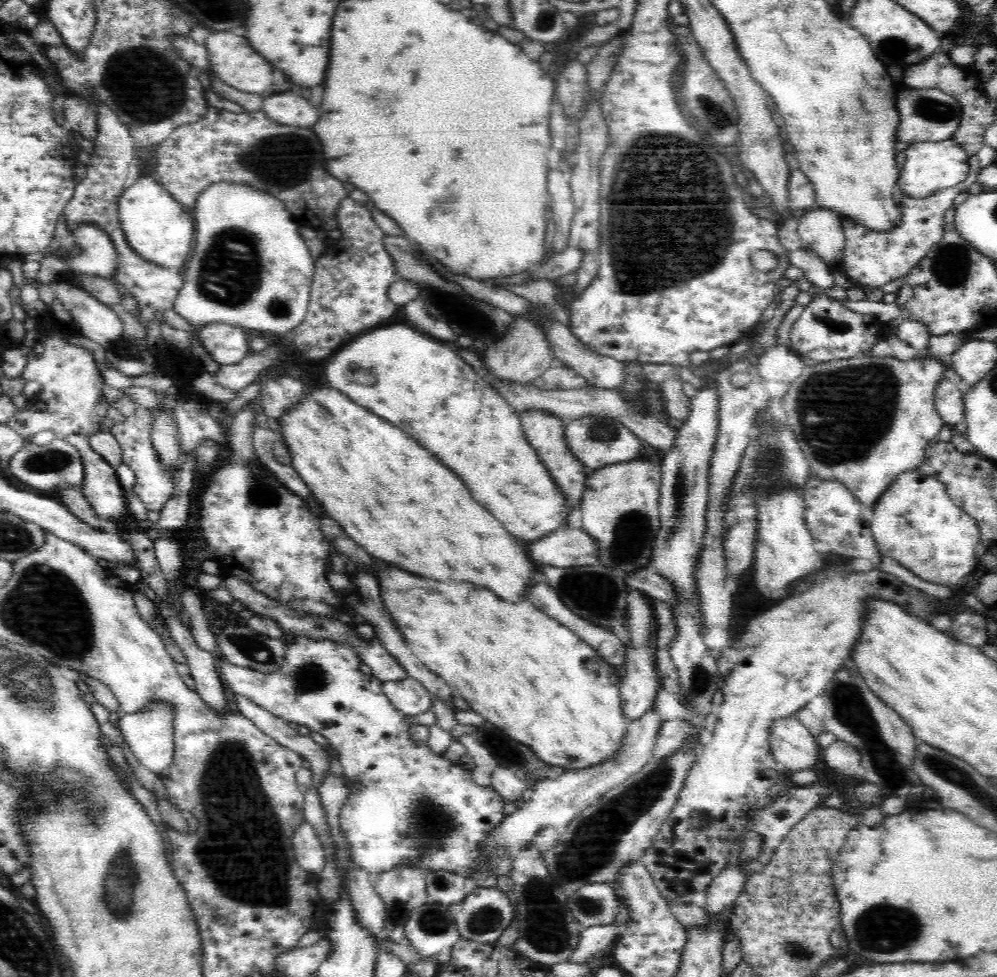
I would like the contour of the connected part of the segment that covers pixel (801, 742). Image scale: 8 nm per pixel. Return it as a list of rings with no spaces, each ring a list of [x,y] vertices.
[[[797,718],[778,719],[770,727],[769,740],[778,770],[791,775],[816,764],[820,747]]]

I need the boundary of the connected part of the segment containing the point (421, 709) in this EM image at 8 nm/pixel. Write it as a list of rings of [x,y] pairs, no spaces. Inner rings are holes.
[[[410,676],[400,681],[383,682],[383,691],[392,705],[404,714],[413,717],[432,710],[433,696],[419,680]]]

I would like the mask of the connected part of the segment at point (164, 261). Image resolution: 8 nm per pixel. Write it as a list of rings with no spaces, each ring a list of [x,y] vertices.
[[[152,173],[142,174],[134,184],[124,189],[119,200],[119,217],[128,245],[146,262],[173,268],[184,268],[187,264],[193,251],[194,222],[190,214],[184,212],[184,205],[172,197]]]

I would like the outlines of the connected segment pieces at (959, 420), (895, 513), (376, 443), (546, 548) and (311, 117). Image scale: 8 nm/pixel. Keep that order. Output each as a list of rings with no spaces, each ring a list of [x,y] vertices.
[[[942,378],[934,388],[934,405],[941,419],[947,425],[961,426],[965,420],[963,392],[954,383]]]
[[[917,469],[899,474],[896,480],[888,485],[876,506],[868,510],[868,516],[871,521],[871,531],[881,556],[894,558],[922,580],[934,582],[940,586],[956,584],[958,580],[962,580],[964,576],[970,574],[977,565],[975,550],[981,538],[976,519],[954,503],[946,492],[944,483],[931,475],[924,475]]]
[[[325,385],[307,388],[301,401],[288,407],[277,421],[278,437],[290,450],[292,466],[310,486],[316,502],[320,502],[330,518],[344,524],[342,530],[374,558],[394,562],[396,566],[426,578],[478,584],[504,600],[522,598],[524,588],[534,582],[536,568],[518,538],[510,536],[488,510],[474,502],[460,478],[404,430],[398,430],[352,402],[344,393]]]
[[[564,528],[548,533],[540,542],[528,542],[528,554],[536,566],[584,566],[599,560],[599,543],[586,530]]]
[[[294,92],[276,93],[265,98],[261,111],[274,122],[286,126],[312,127],[319,118],[319,109],[314,108],[310,101],[300,98]]]

